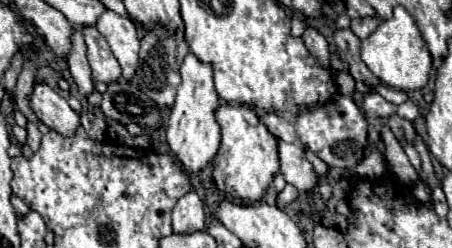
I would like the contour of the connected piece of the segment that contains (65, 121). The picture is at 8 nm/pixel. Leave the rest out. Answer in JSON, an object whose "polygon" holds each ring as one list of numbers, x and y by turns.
{"polygon":[[34,84,30,96,30,108,48,128,58,130,64,136,72,136,80,124,80,116,70,108,70,104,48,84]]}

